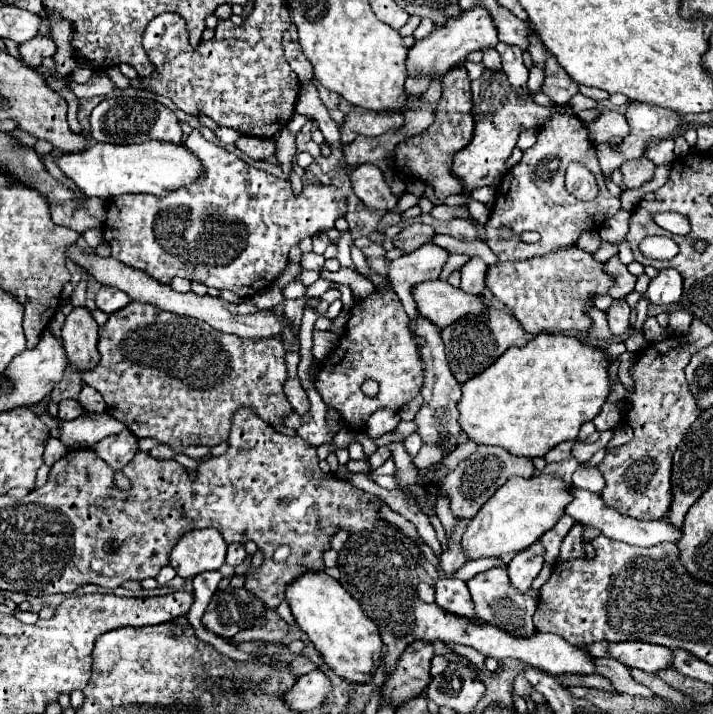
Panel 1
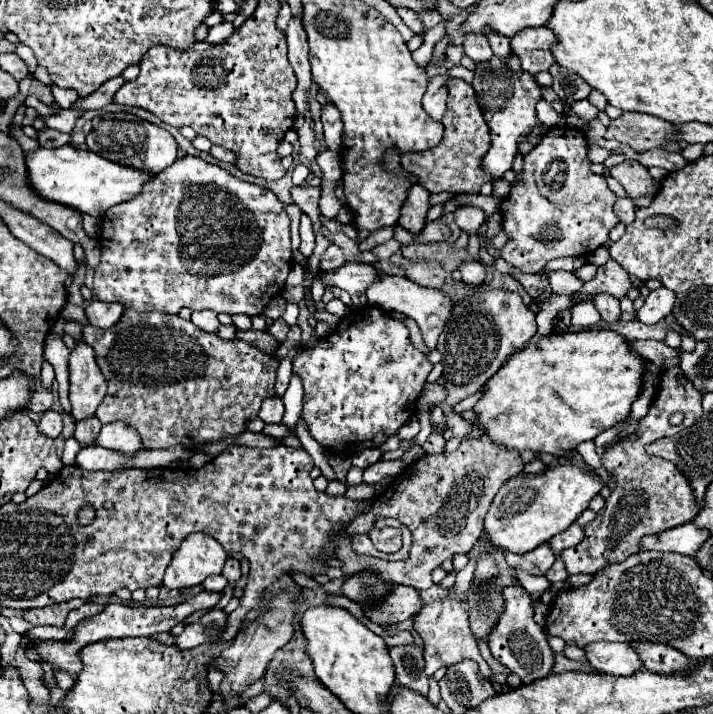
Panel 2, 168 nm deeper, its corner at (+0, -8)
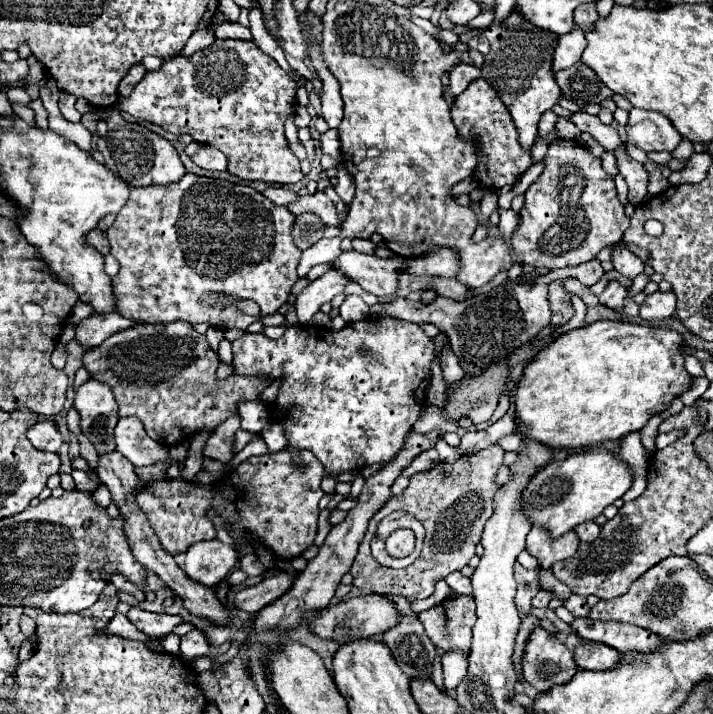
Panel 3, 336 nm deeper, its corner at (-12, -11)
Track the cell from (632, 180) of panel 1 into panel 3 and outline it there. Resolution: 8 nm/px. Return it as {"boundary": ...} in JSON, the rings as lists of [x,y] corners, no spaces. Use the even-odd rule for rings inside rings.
{"boundary":[[[620,146],[614,152],[614,156],[616,156],[616,168],[628,184],[628,202],[632,206],[642,204],[644,196],[646,196],[646,182],[648,182],[648,174],[646,174],[644,166],[640,162],[636,162],[634,158],[630,158],[626,154],[624,146]]]}

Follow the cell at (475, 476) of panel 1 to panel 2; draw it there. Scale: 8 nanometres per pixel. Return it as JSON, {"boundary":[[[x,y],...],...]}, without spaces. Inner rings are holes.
{"boundary":[[[486,437],[462,441],[450,455],[420,457],[416,463],[408,465],[382,495],[374,499],[372,511],[362,513],[348,527],[348,533],[366,533],[372,529],[376,517],[400,519],[412,531],[410,559],[402,563],[388,563],[374,557],[356,555],[348,545],[346,533],[344,541],[340,541],[336,547],[336,557],[344,561],[344,575],[370,569],[376,571],[382,581],[396,581],[398,585],[410,585],[418,591],[432,587],[430,573],[440,567],[444,559],[452,559],[456,553],[468,553],[472,549],[472,545],[482,537],[488,503],[494,499],[502,483],[520,475],[522,471],[524,461],[520,459],[520,453],[500,449]]]}

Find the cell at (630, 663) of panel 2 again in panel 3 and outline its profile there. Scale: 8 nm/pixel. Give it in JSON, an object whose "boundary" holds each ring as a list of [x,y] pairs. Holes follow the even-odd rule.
{"boundary":[[[582,640],[574,650],[574,662],[582,670],[608,670],[620,662],[620,652],[598,642]]]}

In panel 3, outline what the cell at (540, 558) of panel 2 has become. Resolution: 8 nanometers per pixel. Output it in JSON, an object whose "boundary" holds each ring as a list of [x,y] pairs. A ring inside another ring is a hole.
{"boundary":[[[532,526],[530,534],[526,536],[526,550],[538,560],[538,564],[542,568],[552,568],[554,562],[566,560],[570,556],[574,556],[580,540],[576,530],[570,530],[568,534],[560,536],[560,538],[550,538],[550,532],[542,526]]]}

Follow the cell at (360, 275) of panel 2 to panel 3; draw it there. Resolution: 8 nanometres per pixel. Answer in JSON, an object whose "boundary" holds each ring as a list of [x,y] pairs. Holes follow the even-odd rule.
{"boundary":[[[328,270],[318,280],[310,282],[300,294],[296,294],[294,308],[298,312],[300,324],[312,324],[312,316],[320,310],[324,302],[330,302],[336,294],[344,292],[348,278],[340,276],[336,270]]]}

